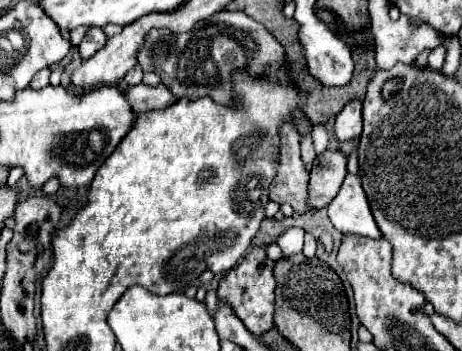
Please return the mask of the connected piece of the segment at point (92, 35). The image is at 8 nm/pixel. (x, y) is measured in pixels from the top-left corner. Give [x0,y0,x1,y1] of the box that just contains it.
[80,26,108,60]

